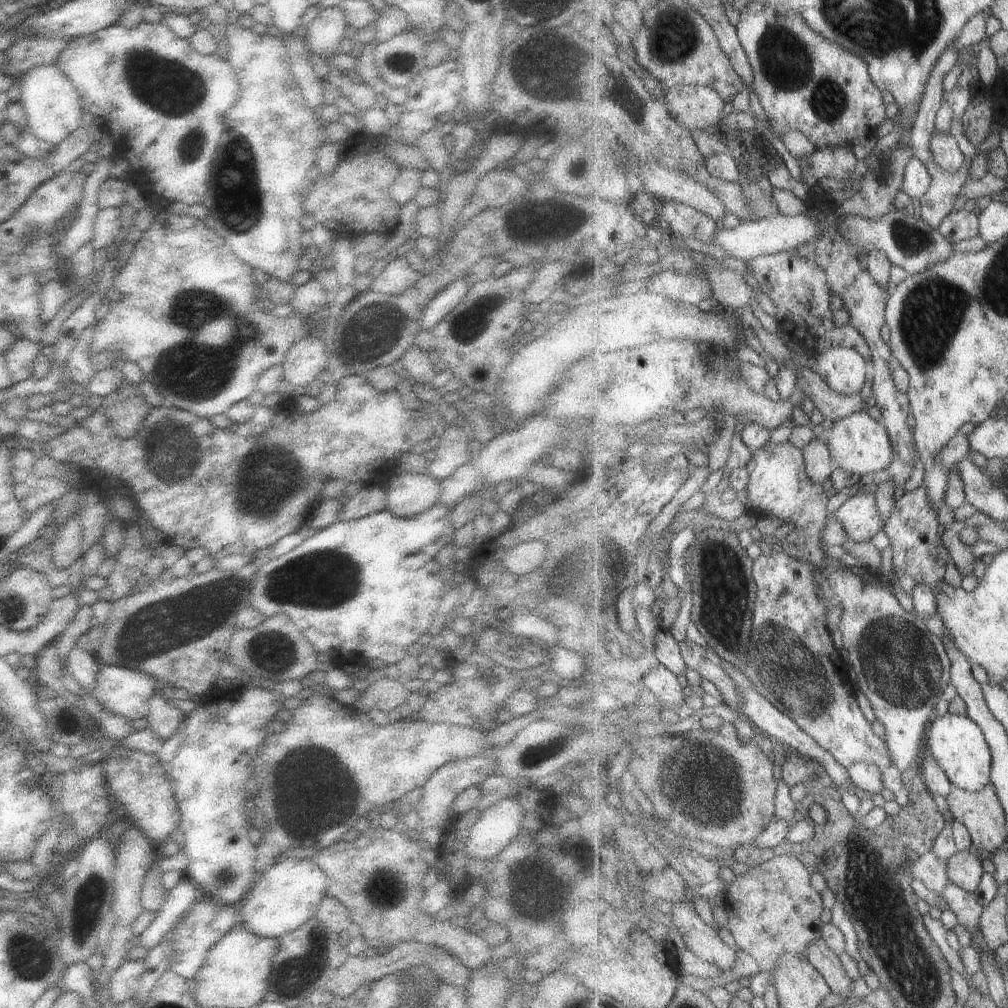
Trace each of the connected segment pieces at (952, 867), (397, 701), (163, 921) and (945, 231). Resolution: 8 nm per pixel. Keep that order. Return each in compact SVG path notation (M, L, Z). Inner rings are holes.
M959 851L948 858L948 875L951 883L975 893L985 876L982 860L972 851Z
M384 675L374 682L368 683L367 688L360 692L359 698L349 706L361 713L373 709L389 712L392 708L403 704L408 695L409 692L397 678L390 679Z
M185 876L167 893L165 902L148 927L137 936L135 945L150 951L177 924L189 907L202 897L199 888Z
M956 210L947 216L938 229L949 242L956 243L977 237L980 231L980 220L973 211Z

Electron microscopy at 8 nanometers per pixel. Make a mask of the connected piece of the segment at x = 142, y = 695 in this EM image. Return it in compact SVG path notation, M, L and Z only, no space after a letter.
M101 664L91 696L103 708L129 720L148 714L148 700L160 684L151 673Z

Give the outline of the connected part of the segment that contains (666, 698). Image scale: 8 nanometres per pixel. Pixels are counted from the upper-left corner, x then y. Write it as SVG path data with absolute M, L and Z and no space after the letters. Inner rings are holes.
M657 665L653 667L642 680L650 691L653 690L654 694L657 694L658 698L665 702L667 708L677 710L683 704L686 697L683 694L683 686L679 684L677 674L666 666Z

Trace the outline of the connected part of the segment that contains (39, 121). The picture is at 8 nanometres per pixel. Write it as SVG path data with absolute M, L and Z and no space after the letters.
M55 63L33 67L19 78L17 83L20 92L18 101L26 117L26 128L35 138L56 146L67 138L70 132L86 122L87 116L83 114L78 92Z

